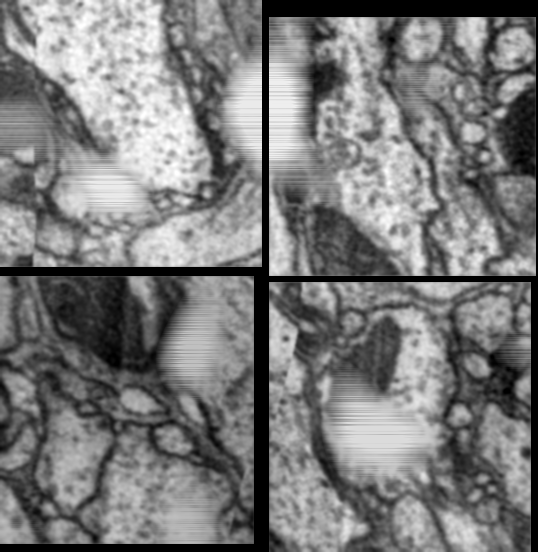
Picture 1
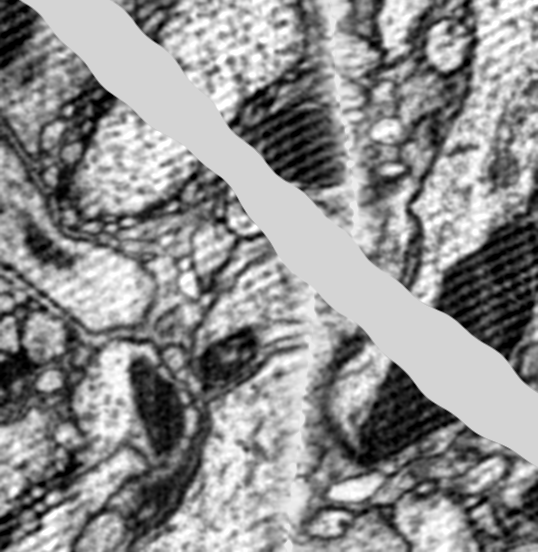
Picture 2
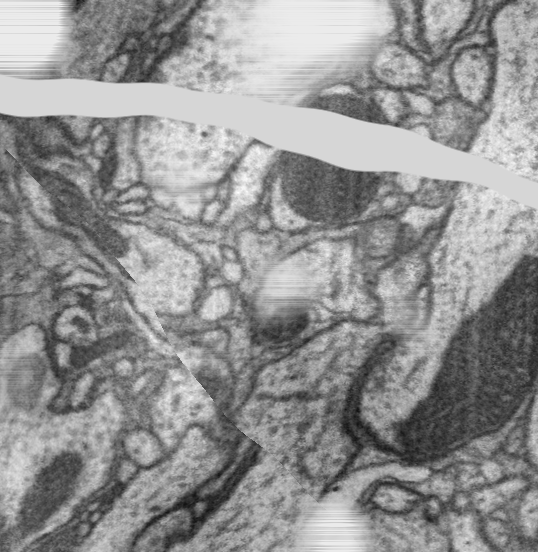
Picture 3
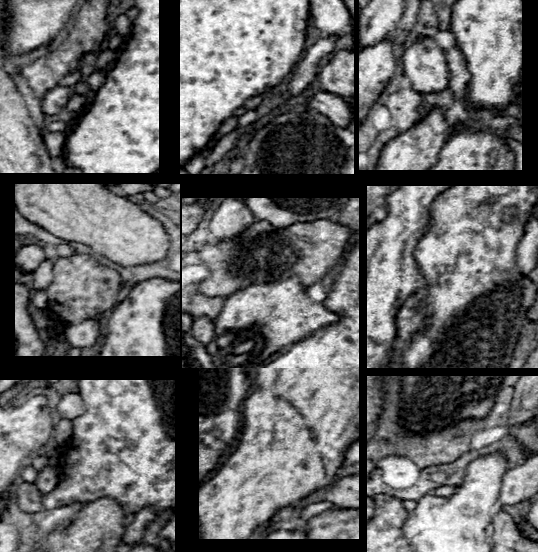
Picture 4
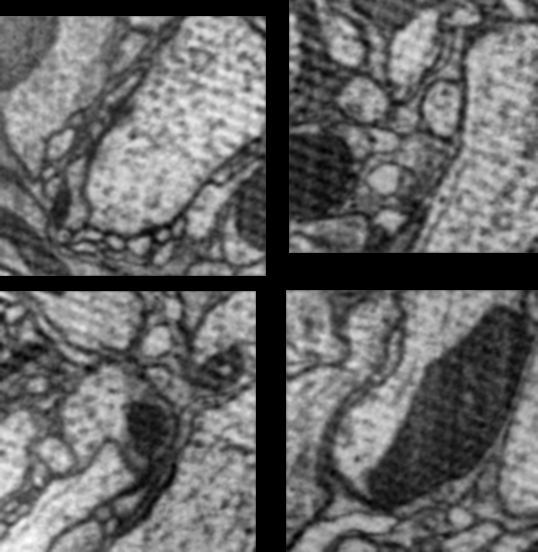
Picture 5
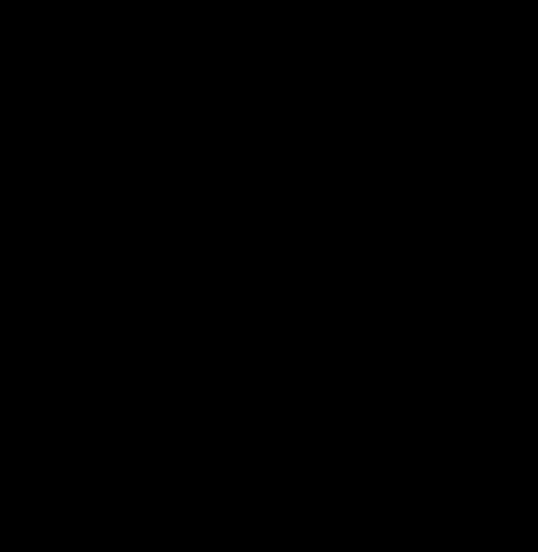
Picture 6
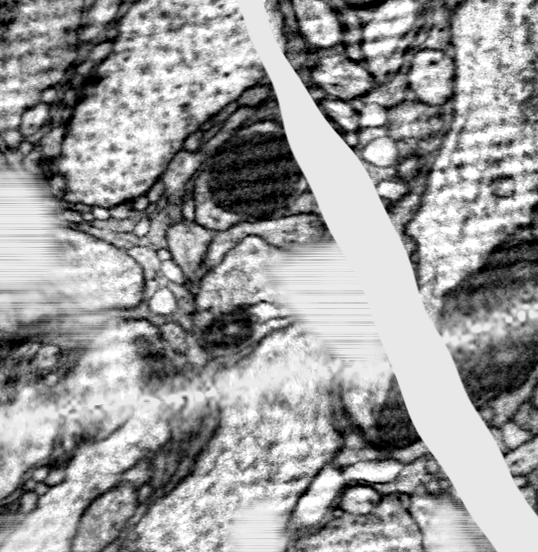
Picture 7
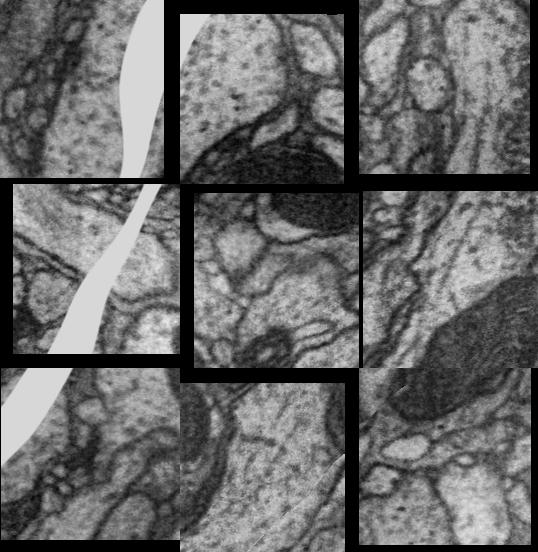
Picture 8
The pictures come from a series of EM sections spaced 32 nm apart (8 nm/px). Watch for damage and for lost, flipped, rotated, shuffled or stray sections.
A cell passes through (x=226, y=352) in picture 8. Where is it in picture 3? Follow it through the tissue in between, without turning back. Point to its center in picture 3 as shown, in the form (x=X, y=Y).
(x=218, y=339)

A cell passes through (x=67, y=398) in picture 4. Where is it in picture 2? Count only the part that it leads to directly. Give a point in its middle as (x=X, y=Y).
(x=68, y=436)

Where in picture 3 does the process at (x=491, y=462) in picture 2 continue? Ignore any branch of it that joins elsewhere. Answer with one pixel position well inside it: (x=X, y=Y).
(x=486, y=500)

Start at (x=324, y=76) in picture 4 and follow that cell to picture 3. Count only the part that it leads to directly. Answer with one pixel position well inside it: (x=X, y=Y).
(x=394, y=65)

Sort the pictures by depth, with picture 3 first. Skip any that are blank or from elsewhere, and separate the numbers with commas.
3, 5, 7, 2, 8, 1, 4

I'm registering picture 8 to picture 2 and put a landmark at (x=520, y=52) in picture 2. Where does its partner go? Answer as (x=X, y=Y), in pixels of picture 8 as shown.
(x=495, y=97)

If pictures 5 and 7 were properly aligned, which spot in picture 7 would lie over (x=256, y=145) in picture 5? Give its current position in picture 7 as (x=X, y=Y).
(x=234, y=105)

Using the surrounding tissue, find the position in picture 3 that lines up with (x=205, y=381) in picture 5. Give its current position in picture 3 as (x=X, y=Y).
(x=266, y=337)

